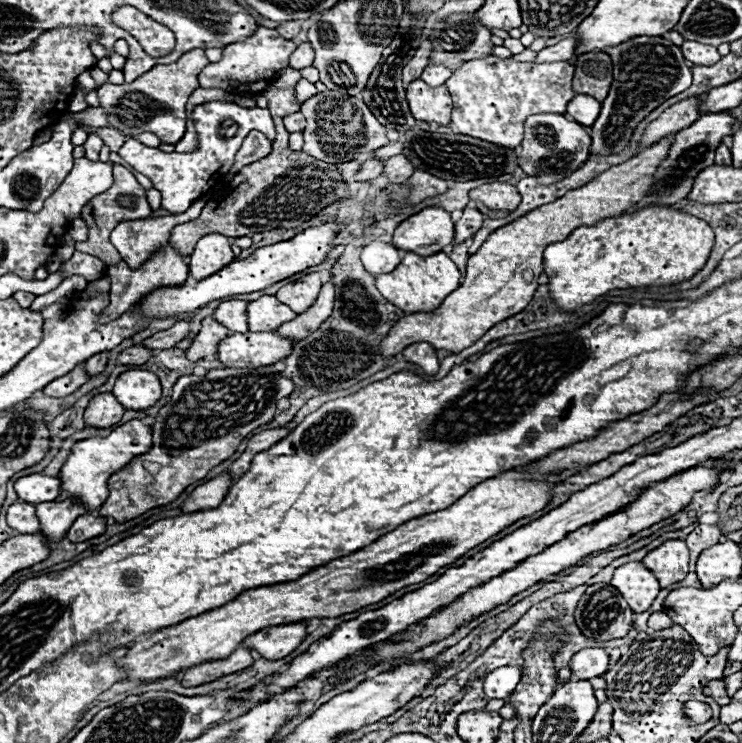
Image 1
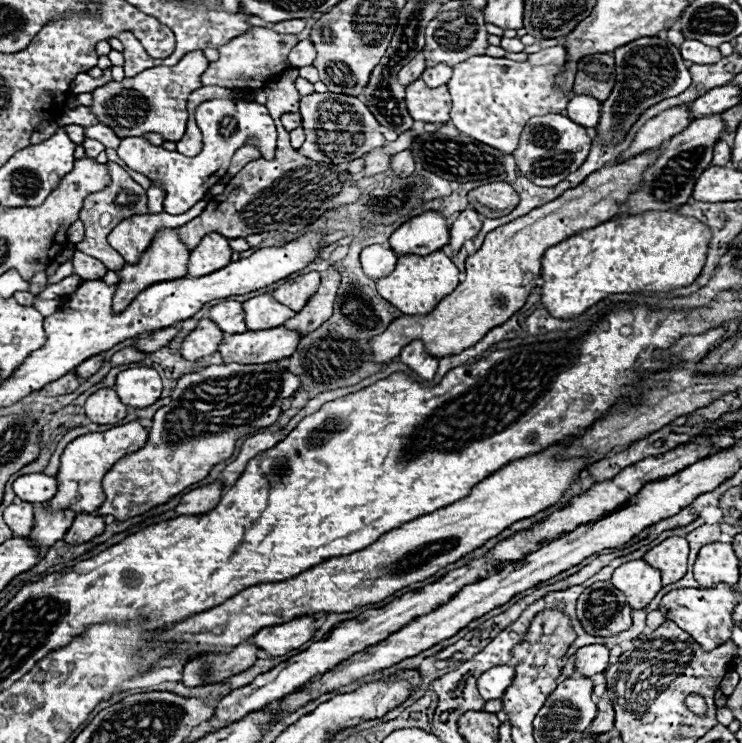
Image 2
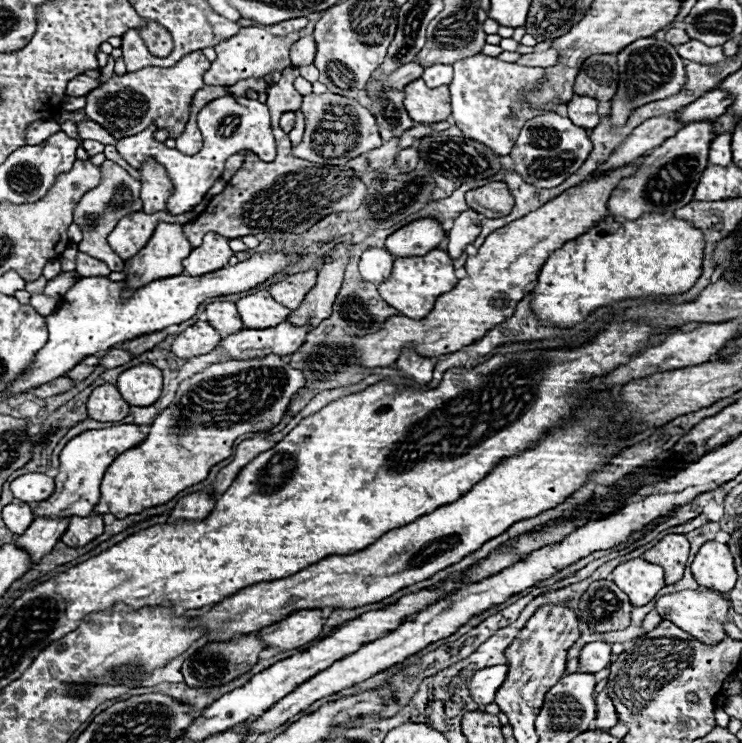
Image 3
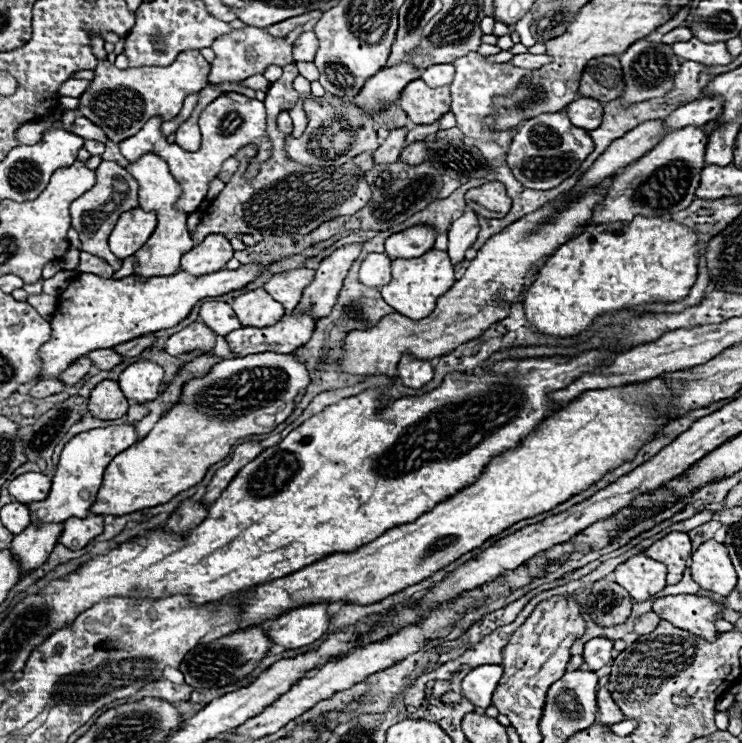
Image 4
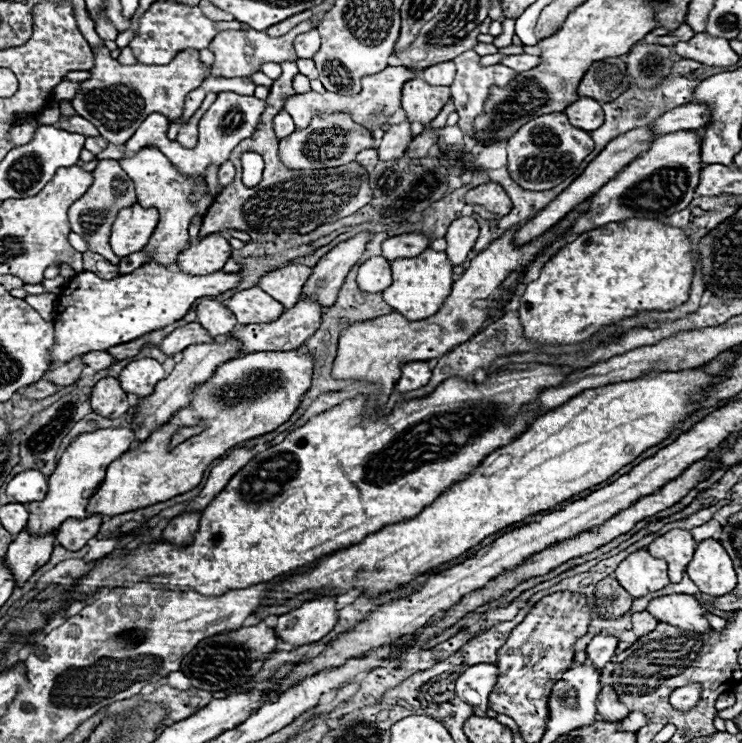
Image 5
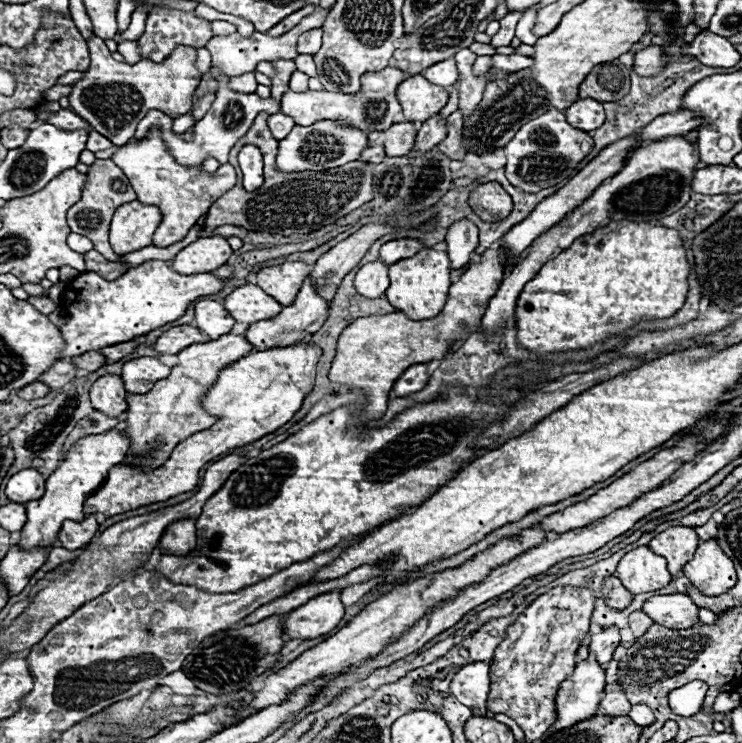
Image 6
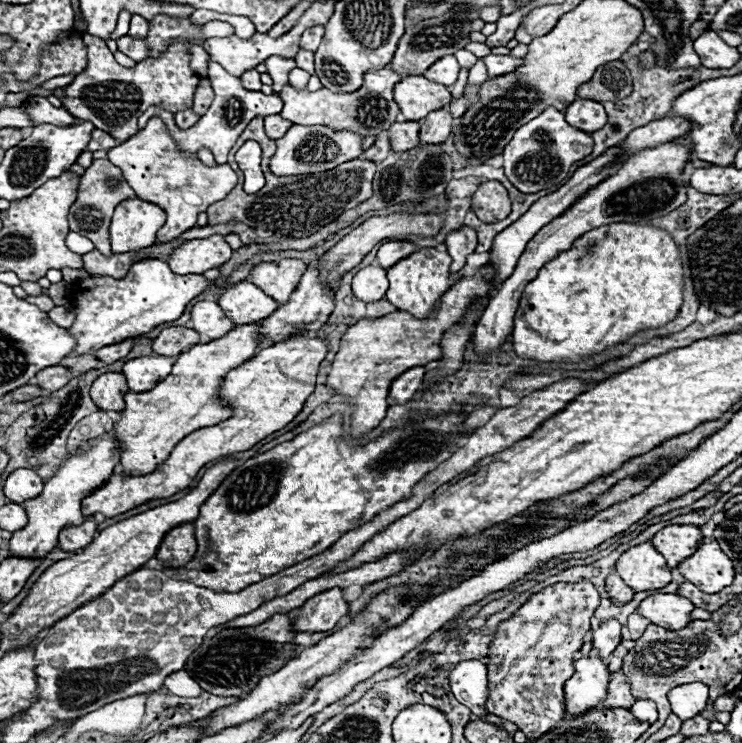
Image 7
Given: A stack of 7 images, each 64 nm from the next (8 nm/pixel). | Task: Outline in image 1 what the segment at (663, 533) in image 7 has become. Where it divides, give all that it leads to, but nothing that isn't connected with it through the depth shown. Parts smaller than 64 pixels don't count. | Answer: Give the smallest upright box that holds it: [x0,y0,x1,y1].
[642,540,688,588]

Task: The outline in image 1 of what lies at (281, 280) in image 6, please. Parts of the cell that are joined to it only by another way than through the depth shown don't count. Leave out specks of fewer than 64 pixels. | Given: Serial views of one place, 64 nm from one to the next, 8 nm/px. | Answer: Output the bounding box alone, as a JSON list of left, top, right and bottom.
[276,272,322,314]

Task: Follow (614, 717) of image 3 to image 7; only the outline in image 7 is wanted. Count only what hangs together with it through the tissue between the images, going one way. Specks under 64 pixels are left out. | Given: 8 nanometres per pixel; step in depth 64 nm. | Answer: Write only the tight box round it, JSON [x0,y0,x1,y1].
[602,672,636,708]

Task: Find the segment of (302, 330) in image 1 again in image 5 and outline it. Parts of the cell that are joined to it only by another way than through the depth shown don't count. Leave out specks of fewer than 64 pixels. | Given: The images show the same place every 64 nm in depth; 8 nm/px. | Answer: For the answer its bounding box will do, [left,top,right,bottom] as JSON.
[302,232,370,308]

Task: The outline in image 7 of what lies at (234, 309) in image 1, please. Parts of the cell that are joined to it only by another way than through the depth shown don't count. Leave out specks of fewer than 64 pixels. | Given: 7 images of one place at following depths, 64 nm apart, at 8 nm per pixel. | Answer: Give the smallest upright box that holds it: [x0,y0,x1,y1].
[192,302,234,340]

